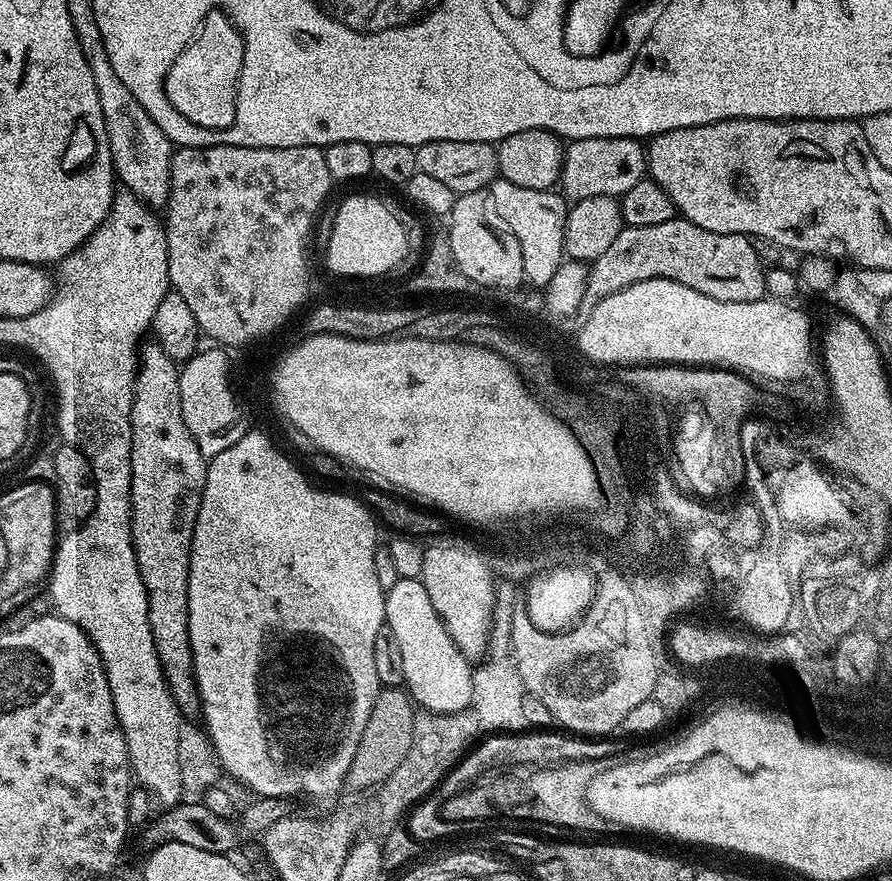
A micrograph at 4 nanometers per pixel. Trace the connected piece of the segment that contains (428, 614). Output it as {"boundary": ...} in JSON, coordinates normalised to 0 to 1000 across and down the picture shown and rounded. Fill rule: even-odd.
{"boundary":[[[471,657],[447,658],[442,661],[430,673],[430,706],[437,711],[442,725],[446,729],[451,742],[452,780],[463,796],[476,808],[491,808],[503,812],[506,808],[521,807],[529,798],[530,755],[509,733],[509,724],[500,715],[500,711],[491,701],[487,692],[487,683],[482,683],[482,674],[478,674],[478,665]]]}

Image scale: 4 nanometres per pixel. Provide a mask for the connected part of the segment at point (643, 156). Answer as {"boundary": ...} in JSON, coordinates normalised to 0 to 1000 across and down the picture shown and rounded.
{"boundary":[[[712,154],[642,159],[632,170],[626,213],[641,229],[672,222],[694,225],[706,216],[706,211],[715,211],[715,207],[723,203],[725,193],[726,174],[723,165]]]}

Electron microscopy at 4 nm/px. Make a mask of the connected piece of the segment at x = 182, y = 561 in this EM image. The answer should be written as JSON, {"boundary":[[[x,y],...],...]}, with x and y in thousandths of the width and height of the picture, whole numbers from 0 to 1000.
{"boundary":[[[168,388],[156,396],[152,415],[152,440],[148,444],[146,465],[146,570],[148,571],[148,619],[155,638],[157,655],[166,671],[166,705],[173,724],[174,740],[178,745],[184,771],[205,814],[220,814],[224,808],[224,787],[220,783],[216,765],[216,740],[211,719],[211,653],[217,597],[222,593],[222,579],[226,574],[226,561],[231,552],[233,522],[222,511],[217,493],[209,488],[204,474],[202,451],[202,418],[198,410],[184,400],[176,388]]]}

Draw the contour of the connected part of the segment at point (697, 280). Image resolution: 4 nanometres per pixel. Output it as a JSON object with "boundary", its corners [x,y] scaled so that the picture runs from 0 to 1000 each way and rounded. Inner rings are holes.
{"boundary":[[[759,247],[751,252],[738,252],[738,257],[703,257],[695,260],[693,270],[668,295],[663,296],[657,316],[657,329],[652,329],[652,343],[645,356],[647,364],[661,361],[666,347],[670,343],[684,338],[684,334],[693,334],[702,325],[711,325],[711,320],[724,320],[733,316],[747,316],[760,320],[765,325],[774,325],[774,329],[783,329],[783,334],[791,334],[791,338],[805,338],[805,343],[845,343],[858,339],[857,310],[859,301],[853,294],[850,281],[844,274],[832,266],[800,266],[800,261],[787,261],[787,257],[778,257],[778,252]]]}

